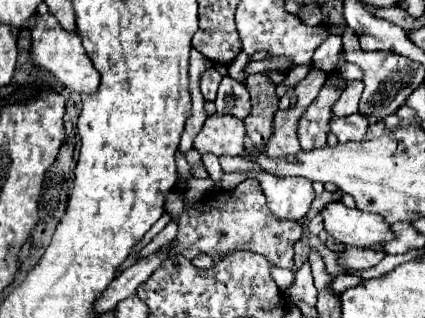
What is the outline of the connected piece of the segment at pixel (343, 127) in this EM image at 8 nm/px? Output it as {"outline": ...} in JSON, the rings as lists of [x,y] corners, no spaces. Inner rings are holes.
{"outline":[[[356,112],[346,118],[332,118],[330,128],[336,134],[340,144],[352,142],[352,140],[358,142],[358,140],[364,140],[364,134],[368,130],[368,120],[366,116],[360,116],[360,112]]]}

